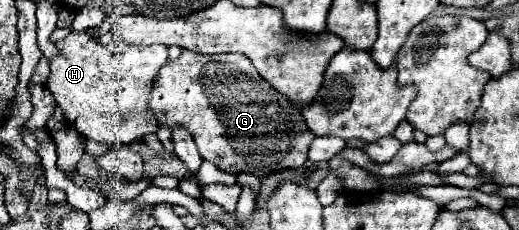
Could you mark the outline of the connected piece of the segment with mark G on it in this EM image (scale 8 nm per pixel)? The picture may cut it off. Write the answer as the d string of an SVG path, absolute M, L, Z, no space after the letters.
M182 51L177 60L166 61L166 65L160 69L160 77L150 91L150 99L152 111L160 125L168 129L188 129L200 149L200 155L214 163L220 171L234 175L250 173L264 179L266 175L282 169L300 169L308 159L308 147L314 133L310 133L300 109L286 95L278 93L270 83L266 83L246 55L200 55Z

